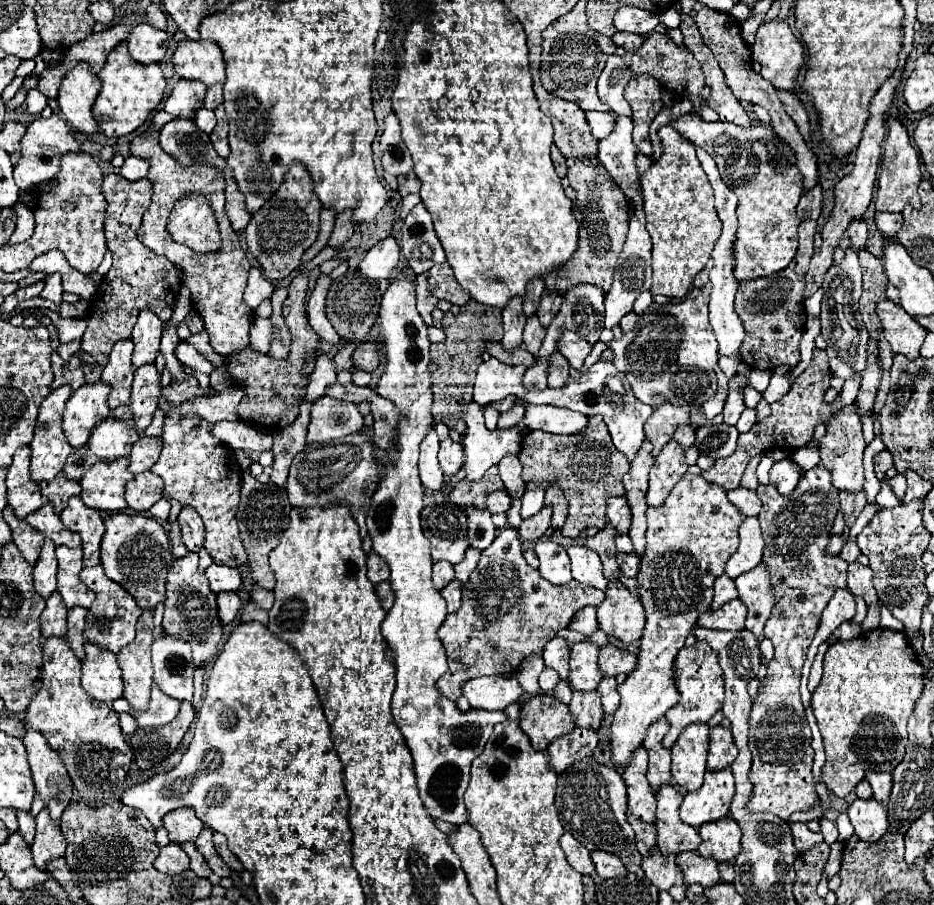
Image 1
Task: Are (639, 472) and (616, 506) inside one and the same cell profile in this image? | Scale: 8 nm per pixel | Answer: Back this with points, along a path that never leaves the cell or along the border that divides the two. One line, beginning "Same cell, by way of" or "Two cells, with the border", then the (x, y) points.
Two cells, with the border (625, 496), (625, 499), (629, 504), (632, 515), (631, 526), (628, 534)

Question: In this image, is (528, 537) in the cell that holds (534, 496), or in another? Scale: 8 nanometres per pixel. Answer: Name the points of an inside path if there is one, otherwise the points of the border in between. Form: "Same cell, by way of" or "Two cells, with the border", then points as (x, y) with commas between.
Two cells, with the border (524, 520), (529, 519), (529, 517), (535, 516), (545, 506)

